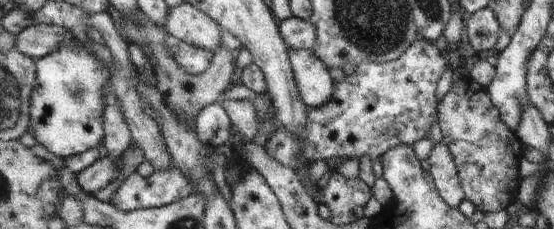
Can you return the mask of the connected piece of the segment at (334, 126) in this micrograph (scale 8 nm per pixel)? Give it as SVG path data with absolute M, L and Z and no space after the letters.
M422 38L414 40L395 61L363 62L354 68L354 74L345 75L340 83L333 82L328 102L310 109L306 137L278 127L268 142L267 151L278 162L297 170L300 161L311 164L318 159L359 159L364 154L372 160L394 146L410 147L414 141L429 136L437 105L434 88L447 64L445 53Z

